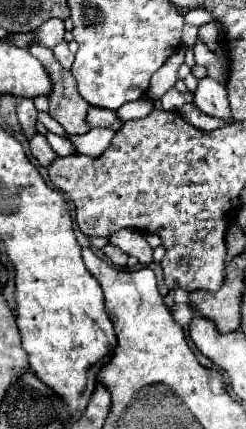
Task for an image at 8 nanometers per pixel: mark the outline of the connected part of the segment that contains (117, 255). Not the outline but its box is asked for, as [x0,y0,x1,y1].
[103,245,127,267]

